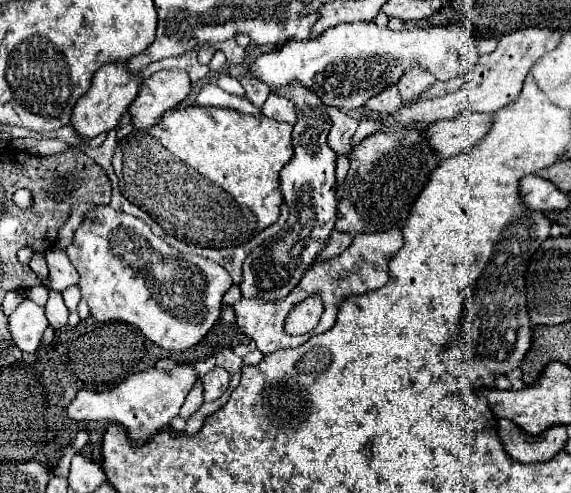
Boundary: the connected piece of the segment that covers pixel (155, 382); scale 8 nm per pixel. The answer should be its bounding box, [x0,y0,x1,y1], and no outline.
[66,363,198,445]

